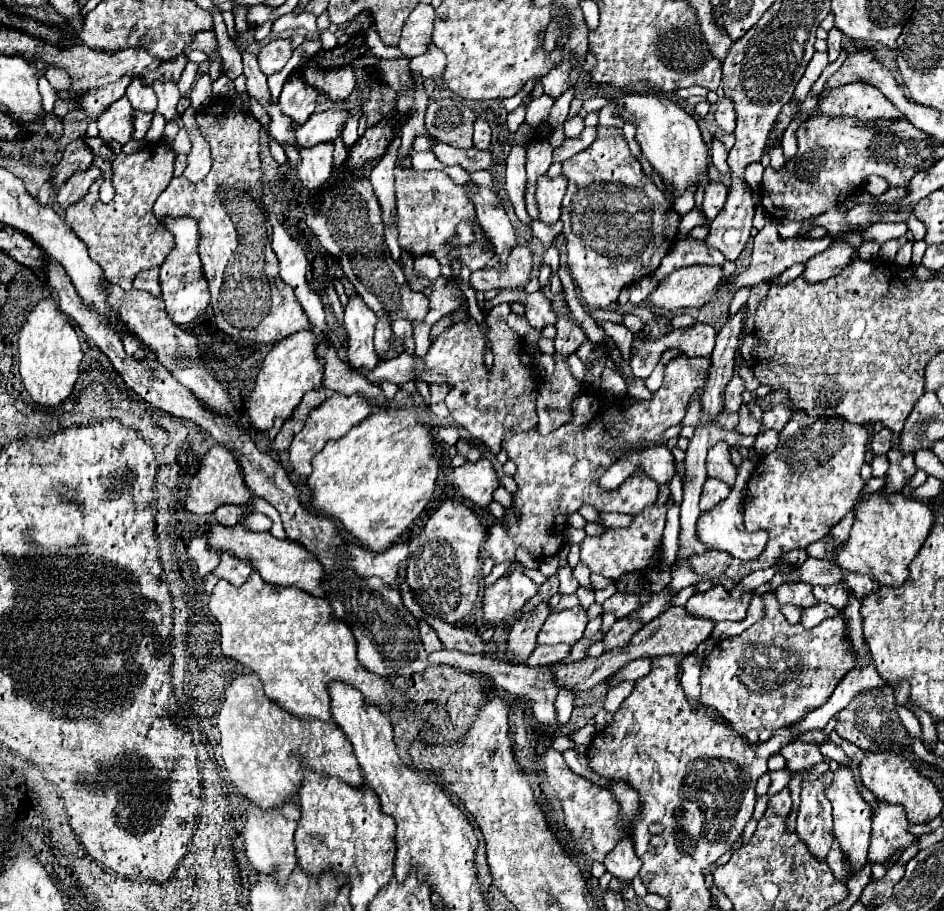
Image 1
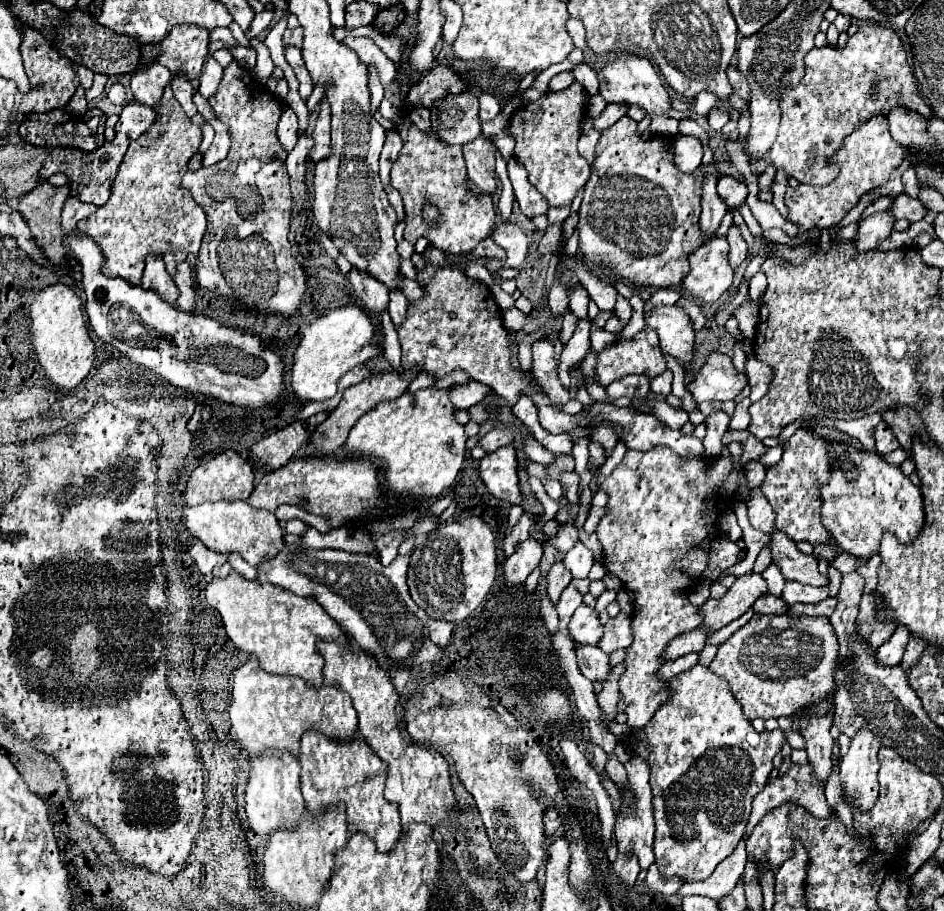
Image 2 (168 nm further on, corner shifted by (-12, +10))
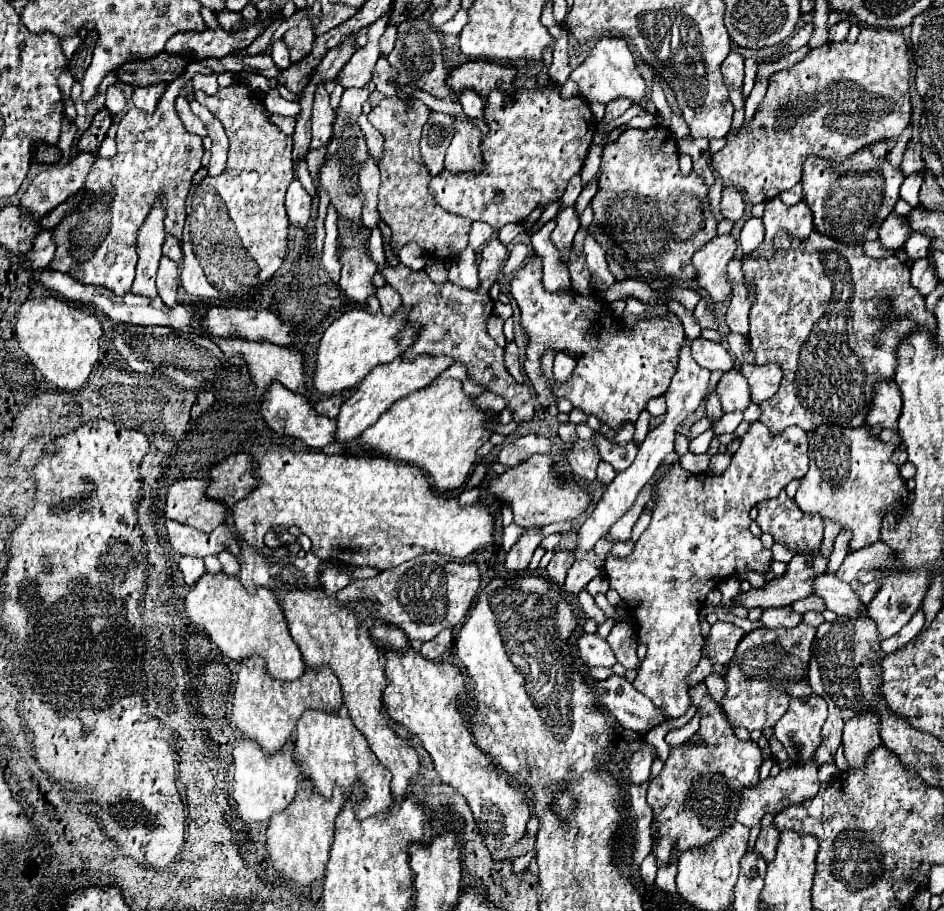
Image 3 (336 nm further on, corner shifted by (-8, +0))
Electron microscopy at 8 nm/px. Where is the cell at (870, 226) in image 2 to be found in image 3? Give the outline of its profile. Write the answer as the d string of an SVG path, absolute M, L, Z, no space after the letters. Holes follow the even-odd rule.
M889 214L883 220L883 224L879 226L879 244L887 250L895 250L905 244L909 234L911 234L911 230L909 230L907 218L897 216L897 214Z

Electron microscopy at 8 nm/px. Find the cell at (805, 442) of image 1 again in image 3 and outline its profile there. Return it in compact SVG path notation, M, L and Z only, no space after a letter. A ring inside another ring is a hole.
M781 492L777 498L759 502L757 510L759 510L759 516L757 516L759 526L763 526L763 532L771 534L777 544L785 546L787 550L791 550L795 554L819 554L819 548L823 542L821 518L807 516L805 512L801 512L801 508L795 506L795 502L787 496L787 492Z

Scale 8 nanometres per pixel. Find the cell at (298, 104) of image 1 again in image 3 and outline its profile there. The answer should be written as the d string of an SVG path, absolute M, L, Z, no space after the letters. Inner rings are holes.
M277 40L273 42L273 54L271 54L273 62L279 66L279 68L289 68L291 66L291 60L289 60L289 50L285 46L283 40Z

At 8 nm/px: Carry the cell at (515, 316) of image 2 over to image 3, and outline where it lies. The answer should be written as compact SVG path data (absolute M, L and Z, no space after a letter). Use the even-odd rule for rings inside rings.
M491 316L491 318L489 318L487 330L489 330L491 338L493 338L499 346L505 344L505 336L503 336L503 318L501 318L501 316Z

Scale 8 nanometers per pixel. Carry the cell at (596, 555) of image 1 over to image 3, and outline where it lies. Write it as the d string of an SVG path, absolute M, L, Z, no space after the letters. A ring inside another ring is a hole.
M755 420L749 424L749 430L741 440L741 448L733 454L731 464L723 474L691 474L681 464L673 464L665 472L663 468L657 468L655 474L661 474L661 478L657 478L653 486L653 496L657 496L657 500L651 512L651 524L635 542L635 548L629 556L607 556L603 572L611 590L623 598L627 612L637 626L637 642L647 646L647 656L641 662L633 686L641 694L649 696L667 718L677 718L683 716L691 706L685 676L697 666L701 658L703 636L699 628L699 608L703 606L709 590L713 590L723 578L743 570L769 570L771 550L765 550L761 540L749 532L749 510L761 500L775 498L793 478L807 474L807 432L793 426L785 430L781 438L773 438L769 428Z

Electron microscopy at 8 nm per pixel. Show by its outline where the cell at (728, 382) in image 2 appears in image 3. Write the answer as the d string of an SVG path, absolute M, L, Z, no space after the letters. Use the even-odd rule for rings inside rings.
M725 372L717 384L717 396L721 400L723 412L735 412L735 410L745 410L751 404L749 396L749 386L745 378L737 372Z

